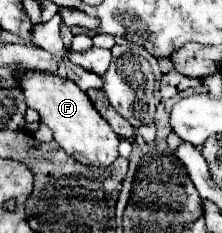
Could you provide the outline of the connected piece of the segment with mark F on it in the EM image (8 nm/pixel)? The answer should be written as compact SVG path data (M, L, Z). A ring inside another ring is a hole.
M18 68L16 78L18 78L18 88L24 94L26 106L34 108L40 114L40 122L52 130L54 140L66 150L66 154L76 158L80 164L96 168L106 168L118 158L120 138L108 126L108 122L104 122L104 118L96 112L88 94L80 90L76 84L72 84L70 78L50 72L24 70L24 68Z

